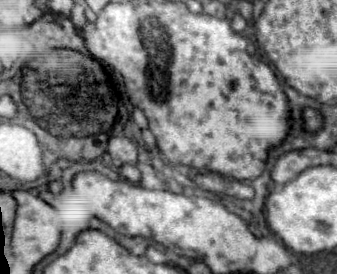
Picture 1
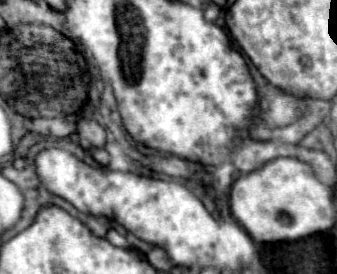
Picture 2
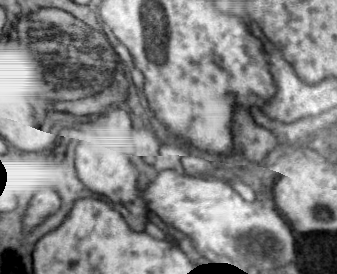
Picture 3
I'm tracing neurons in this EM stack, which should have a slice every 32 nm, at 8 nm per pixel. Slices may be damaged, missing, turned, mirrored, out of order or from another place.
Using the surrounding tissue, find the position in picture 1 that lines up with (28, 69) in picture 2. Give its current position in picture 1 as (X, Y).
(58, 92)

